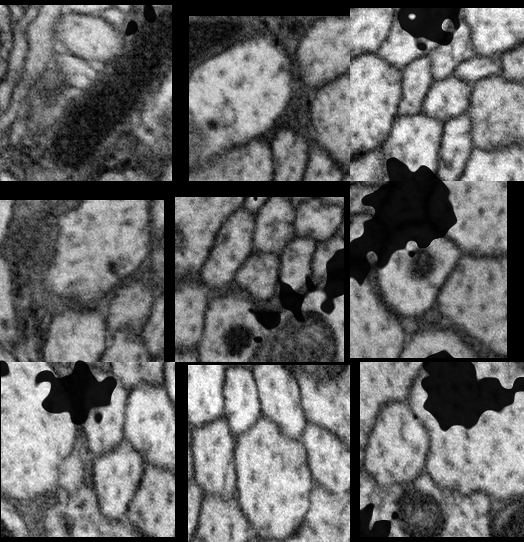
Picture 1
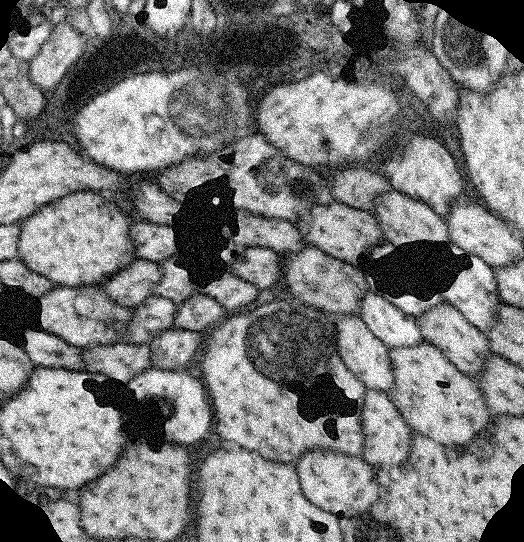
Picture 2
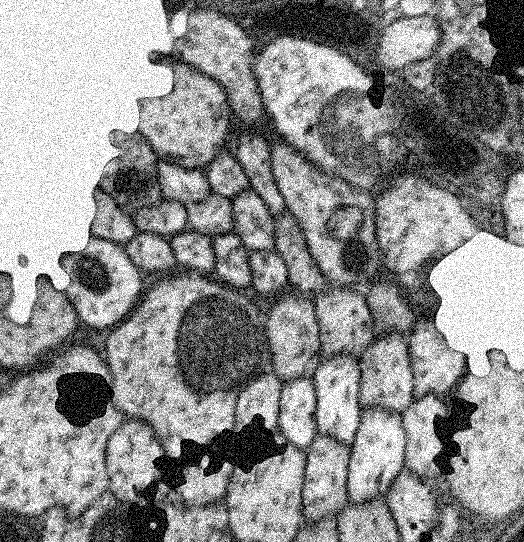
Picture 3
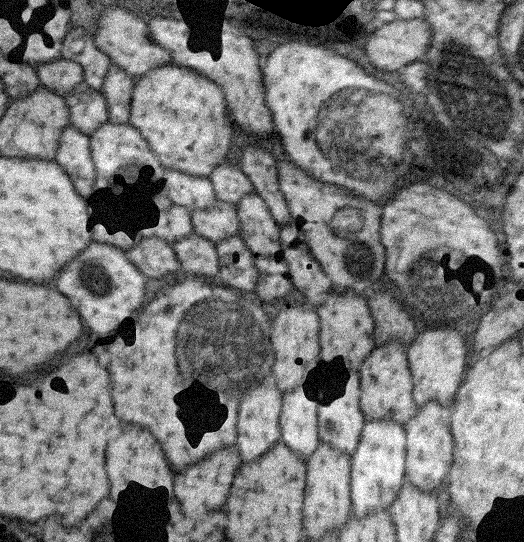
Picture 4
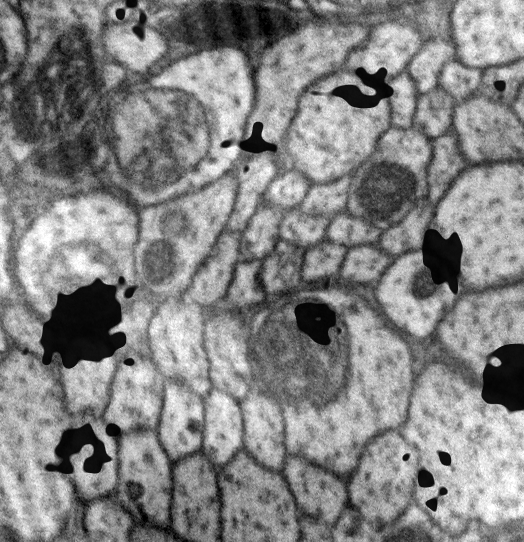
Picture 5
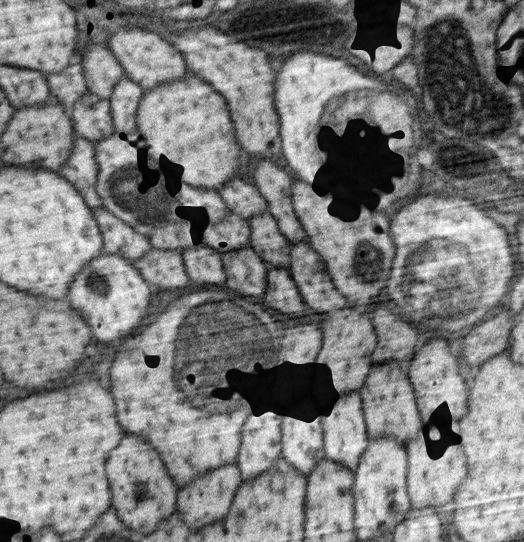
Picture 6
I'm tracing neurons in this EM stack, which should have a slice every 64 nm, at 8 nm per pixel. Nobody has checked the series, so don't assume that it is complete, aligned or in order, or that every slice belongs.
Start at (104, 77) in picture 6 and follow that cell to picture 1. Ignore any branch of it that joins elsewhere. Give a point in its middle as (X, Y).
(457, 48)

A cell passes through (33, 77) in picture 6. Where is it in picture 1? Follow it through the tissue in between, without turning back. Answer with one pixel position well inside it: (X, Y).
(523, 61)

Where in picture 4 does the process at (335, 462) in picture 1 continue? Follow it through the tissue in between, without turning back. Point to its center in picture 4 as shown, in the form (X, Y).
(200, 488)

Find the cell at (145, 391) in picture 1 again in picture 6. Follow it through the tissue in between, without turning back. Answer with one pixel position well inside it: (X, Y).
(378, 502)

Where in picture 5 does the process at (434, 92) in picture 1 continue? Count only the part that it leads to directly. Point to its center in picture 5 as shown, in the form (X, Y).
(435, 111)

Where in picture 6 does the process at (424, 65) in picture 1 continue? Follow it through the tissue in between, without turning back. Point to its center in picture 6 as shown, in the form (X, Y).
(122, 102)

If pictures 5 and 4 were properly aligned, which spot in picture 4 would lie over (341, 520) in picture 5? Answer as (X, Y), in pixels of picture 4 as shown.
(182, 520)

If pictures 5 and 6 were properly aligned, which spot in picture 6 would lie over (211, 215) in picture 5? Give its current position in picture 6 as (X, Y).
(312, 215)

